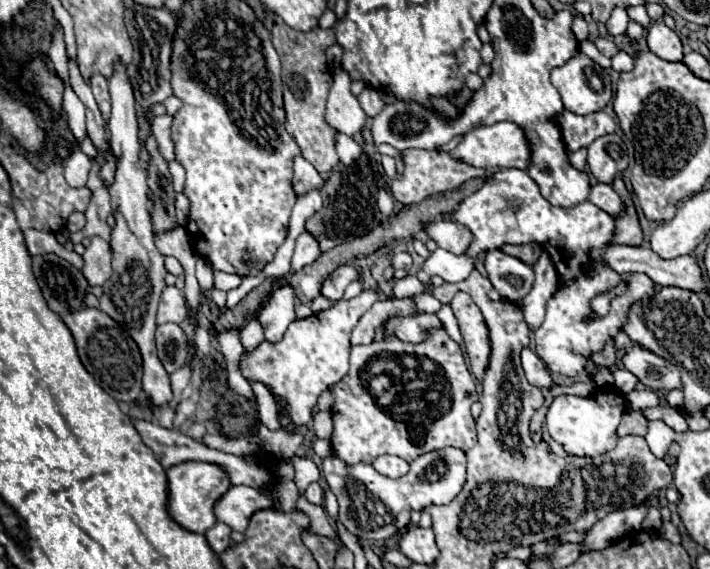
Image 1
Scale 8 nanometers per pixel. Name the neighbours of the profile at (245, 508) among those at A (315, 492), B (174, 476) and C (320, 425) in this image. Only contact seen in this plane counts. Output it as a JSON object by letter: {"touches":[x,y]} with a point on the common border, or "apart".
{"A":"apart","B":{"touches":[217,500]},"C":"apart"}

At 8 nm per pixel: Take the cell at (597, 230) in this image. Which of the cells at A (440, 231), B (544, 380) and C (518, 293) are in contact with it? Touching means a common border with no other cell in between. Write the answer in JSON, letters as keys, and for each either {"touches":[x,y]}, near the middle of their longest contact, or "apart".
{"A":{"touches":[468,231]},"B":{"touches":[540,359]},"C":{"touches":[490,250]}}

